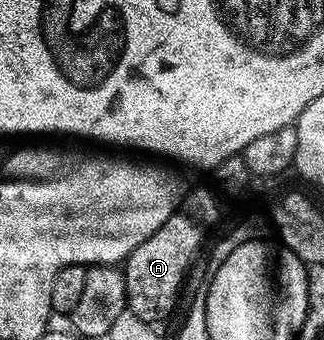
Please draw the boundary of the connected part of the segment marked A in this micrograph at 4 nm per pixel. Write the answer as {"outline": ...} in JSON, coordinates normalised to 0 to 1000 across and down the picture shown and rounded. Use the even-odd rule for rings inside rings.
{"outline":[[[593,547],[522,650],[509,650],[509,662],[497,662],[497,674],[485,674],[460,709],[435,709],[435,721],[423,721],[423,732],[410,732],[404,753],[386,765],[377,803],[395,906],[454,950],[488,953],[488,938],[509,935],[537,909],[552,879],[552,841],[577,809],[577,782],[599,768],[639,676],[676,644],[679,588],[667,565],[642,550]]]}

